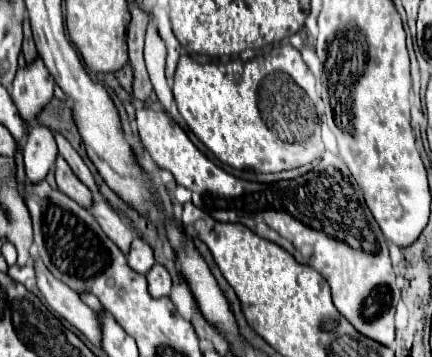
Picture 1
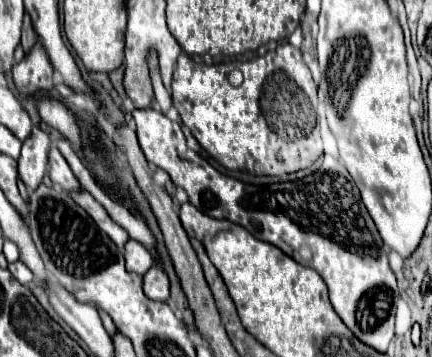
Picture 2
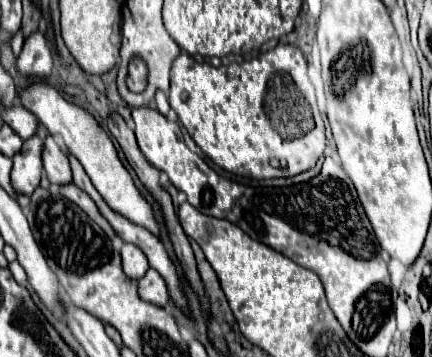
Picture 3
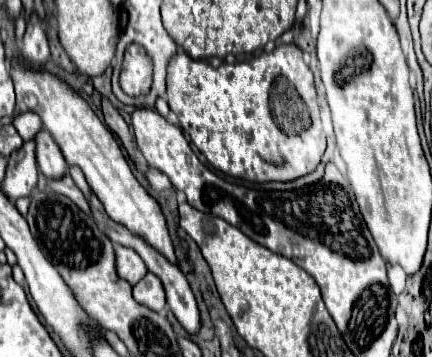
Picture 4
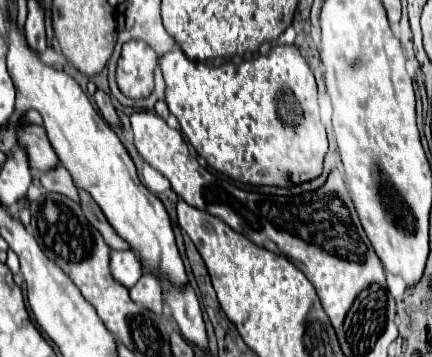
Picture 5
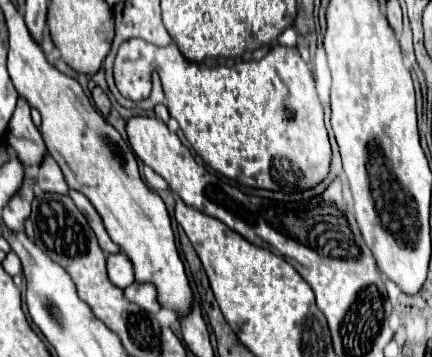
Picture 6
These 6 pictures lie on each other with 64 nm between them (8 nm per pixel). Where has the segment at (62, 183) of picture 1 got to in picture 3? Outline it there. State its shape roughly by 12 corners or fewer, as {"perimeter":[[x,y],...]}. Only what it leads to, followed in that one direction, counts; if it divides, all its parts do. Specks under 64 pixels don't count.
{"perimeter":[[50,134],[42,164],[52,184],[72,182],[68,156]]}

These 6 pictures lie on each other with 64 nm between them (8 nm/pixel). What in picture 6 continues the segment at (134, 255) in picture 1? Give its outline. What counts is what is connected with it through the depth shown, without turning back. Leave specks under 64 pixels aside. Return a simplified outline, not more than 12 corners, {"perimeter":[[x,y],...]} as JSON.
{"perimeter":[[120,254],[106,258],[108,278],[126,288],[134,282],[130,260]]}

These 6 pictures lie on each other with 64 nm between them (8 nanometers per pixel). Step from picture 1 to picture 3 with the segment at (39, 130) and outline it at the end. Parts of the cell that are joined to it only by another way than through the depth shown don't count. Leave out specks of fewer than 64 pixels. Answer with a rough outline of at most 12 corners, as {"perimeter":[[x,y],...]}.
{"perimeter":[[32,136],[12,158],[16,194],[30,196],[42,174],[42,138]]}

